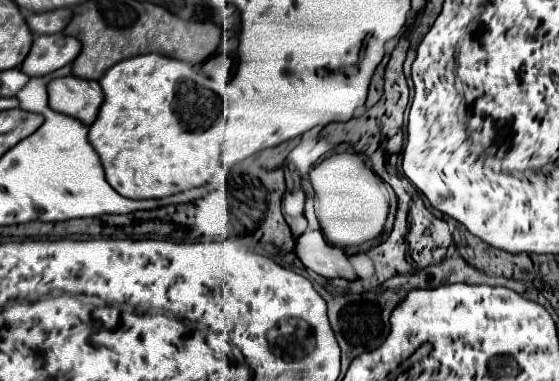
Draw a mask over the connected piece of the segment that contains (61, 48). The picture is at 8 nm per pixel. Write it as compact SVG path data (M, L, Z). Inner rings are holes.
M66 34L36 36L30 54L22 62L22 72L28 76L46 76L66 64L72 64L82 46L76 38Z

